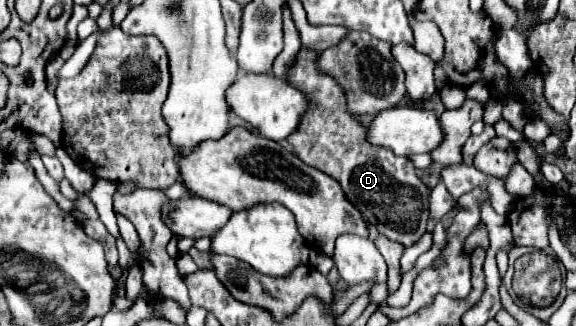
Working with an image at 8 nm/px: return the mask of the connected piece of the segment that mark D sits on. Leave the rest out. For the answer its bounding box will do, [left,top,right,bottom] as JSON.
[286,49,426,247]

